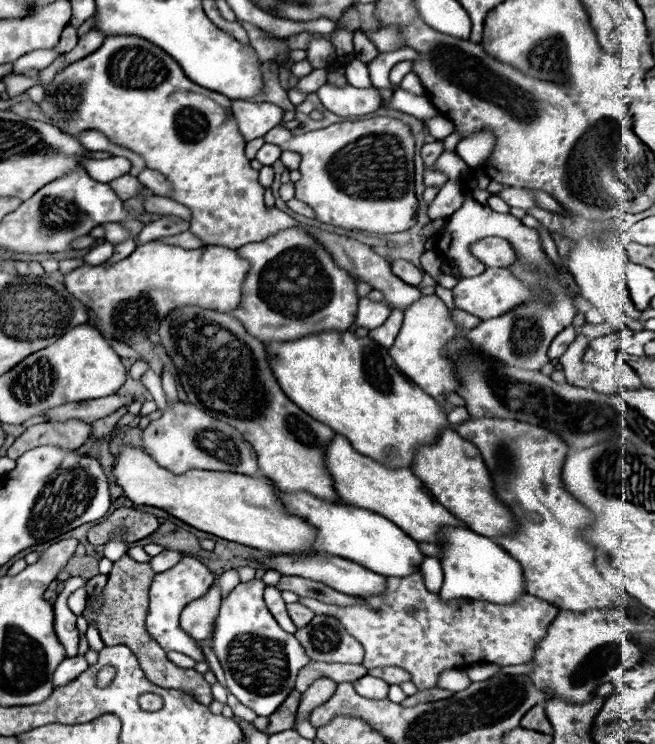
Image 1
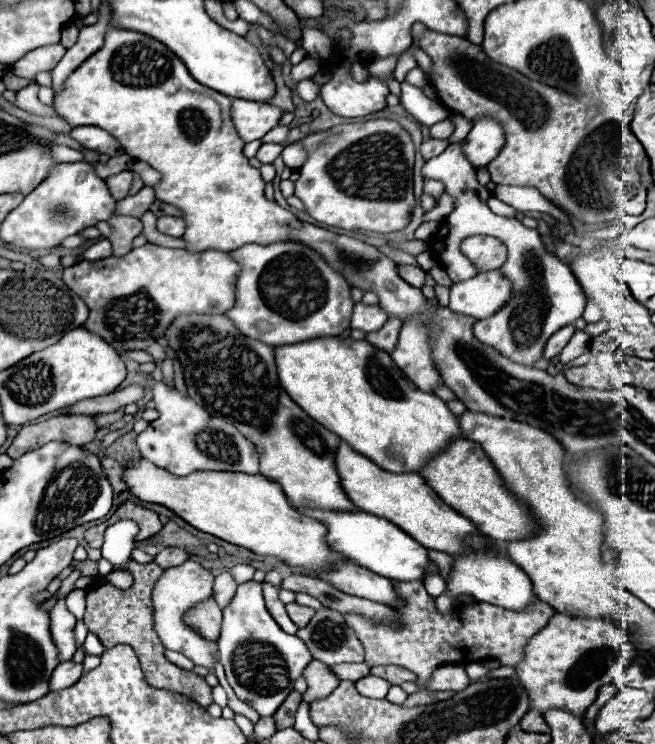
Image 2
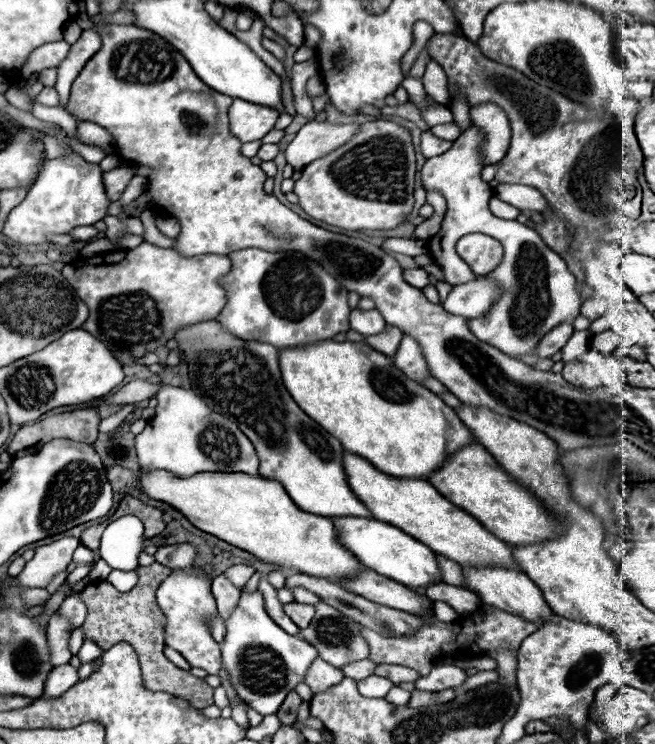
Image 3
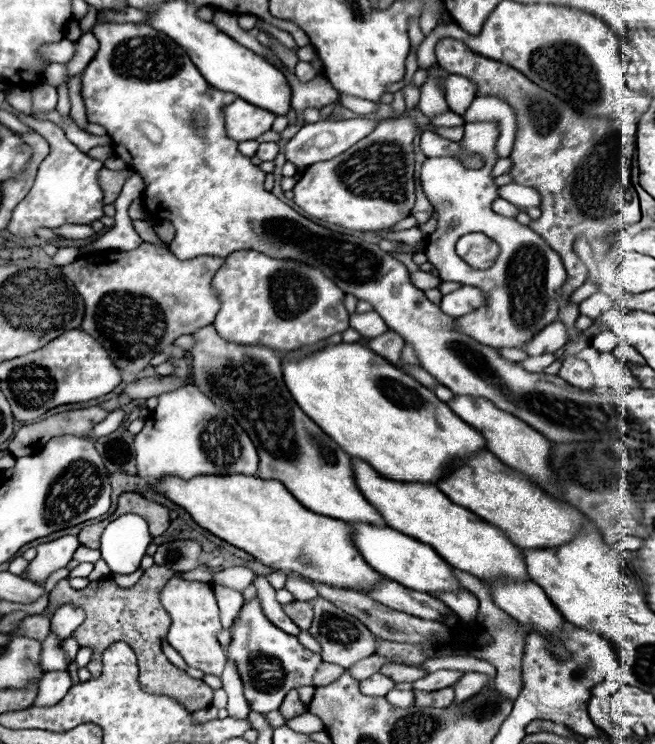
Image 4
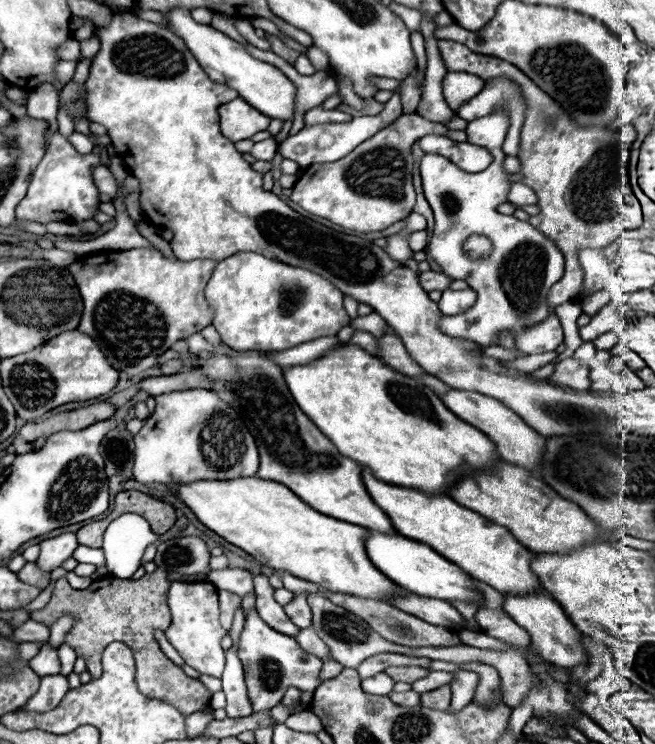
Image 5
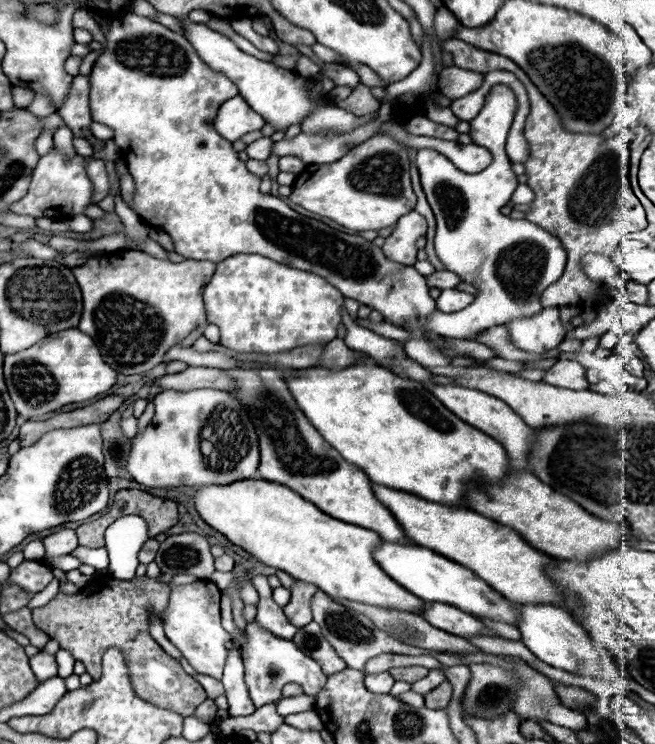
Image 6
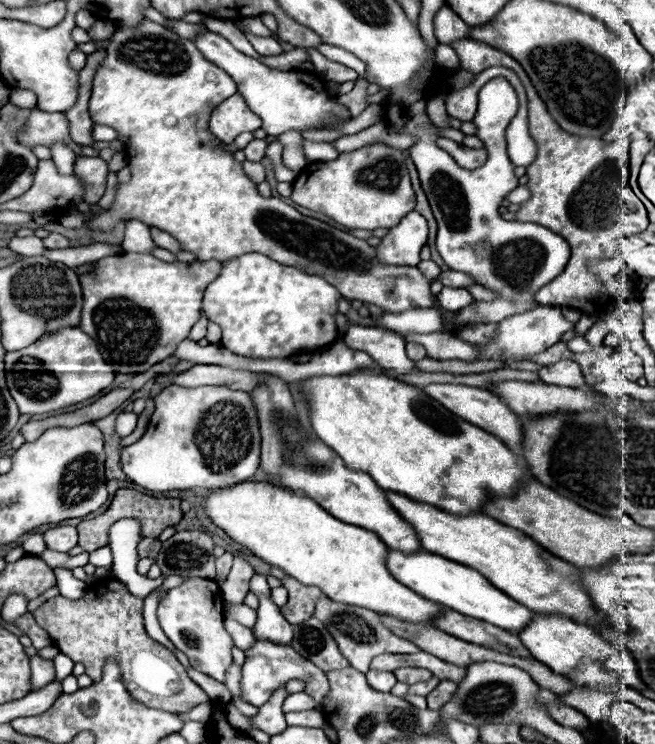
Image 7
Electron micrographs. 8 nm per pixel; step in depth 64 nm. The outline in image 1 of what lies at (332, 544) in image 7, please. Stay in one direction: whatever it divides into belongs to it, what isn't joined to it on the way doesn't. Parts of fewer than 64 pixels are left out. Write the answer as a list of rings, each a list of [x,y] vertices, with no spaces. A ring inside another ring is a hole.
[[[132,444],[120,448],[120,452],[114,456],[112,470],[116,484],[132,504],[162,508],[202,532],[250,548],[266,550],[270,554],[314,552],[314,528],[304,520],[286,514],[280,500],[274,496],[274,486],[268,482],[268,478],[248,478],[242,474],[224,474],[216,470],[188,470],[176,476],[158,466],[148,452]]]

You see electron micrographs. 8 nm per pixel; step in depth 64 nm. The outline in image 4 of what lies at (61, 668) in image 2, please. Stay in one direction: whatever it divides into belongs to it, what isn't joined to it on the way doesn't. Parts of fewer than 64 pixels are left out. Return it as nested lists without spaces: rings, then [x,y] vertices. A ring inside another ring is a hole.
[[[56,670],[56,672],[46,672],[44,678],[40,680],[38,696],[34,700],[36,706],[52,706],[64,698],[64,694],[72,688],[72,678],[68,670]]]

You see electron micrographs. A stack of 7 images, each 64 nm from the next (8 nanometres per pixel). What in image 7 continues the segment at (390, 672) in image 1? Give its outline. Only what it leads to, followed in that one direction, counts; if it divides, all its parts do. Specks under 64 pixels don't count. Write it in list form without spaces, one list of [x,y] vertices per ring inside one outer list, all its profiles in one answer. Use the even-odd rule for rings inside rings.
[[[398,668],[398,670],[394,670],[394,676],[396,676],[400,682],[416,684],[416,682],[428,680],[428,678],[432,676],[432,672],[428,672],[428,670],[424,670],[424,668]]]

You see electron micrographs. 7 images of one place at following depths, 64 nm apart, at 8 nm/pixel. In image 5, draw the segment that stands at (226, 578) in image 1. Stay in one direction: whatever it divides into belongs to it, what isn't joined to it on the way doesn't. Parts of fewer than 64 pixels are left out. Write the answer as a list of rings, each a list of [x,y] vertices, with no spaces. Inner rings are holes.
[[[218,590],[218,596],[220,596],[220,622],[226,630],[230,630],[232,626],[232,618],[234,618],[234,612],[240,608],[240,602],[242,598],[234,592],[228,592],[228,590]]]

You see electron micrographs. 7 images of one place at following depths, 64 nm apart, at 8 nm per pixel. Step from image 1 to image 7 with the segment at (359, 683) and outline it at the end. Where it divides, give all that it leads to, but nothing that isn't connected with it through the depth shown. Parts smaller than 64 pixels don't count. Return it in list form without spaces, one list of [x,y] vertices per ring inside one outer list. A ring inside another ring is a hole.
[[[370,670],[366,674],[366,680],[370,684],[370,688],[374,688],[376,692],[390,692],[392,686],[396,684],[396,678],[392,672],[376,672],[376,670]]]

